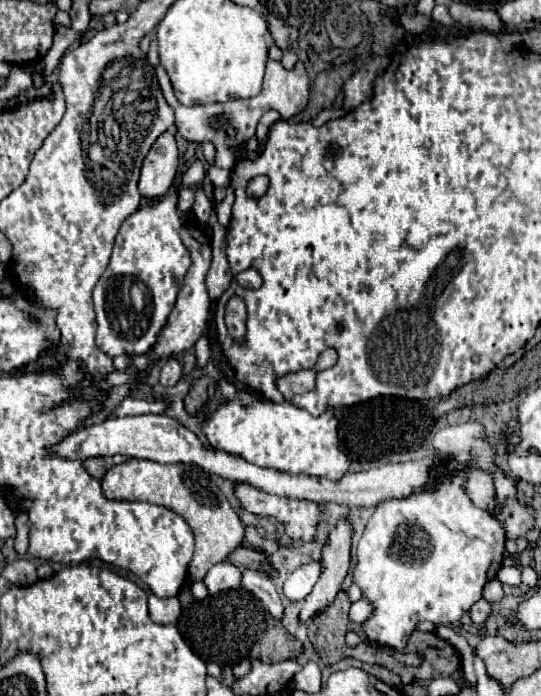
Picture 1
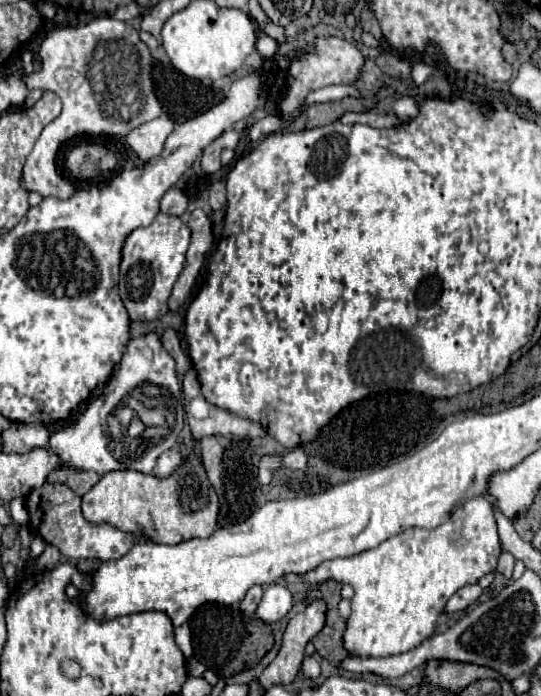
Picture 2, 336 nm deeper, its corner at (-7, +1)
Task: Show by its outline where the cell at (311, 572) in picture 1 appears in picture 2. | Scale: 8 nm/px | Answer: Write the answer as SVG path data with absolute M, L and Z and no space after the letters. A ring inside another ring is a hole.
M271 584L265 588L265 594L257 606L257 616L271 624L271 622L277 622L281 620L293 606L293 600L291 600L291 592L281 586L281 584Z

